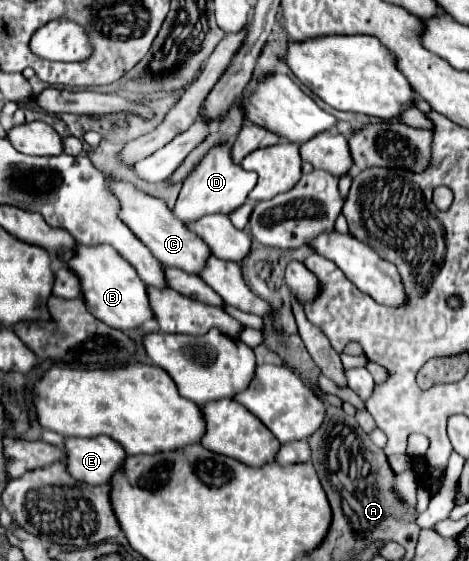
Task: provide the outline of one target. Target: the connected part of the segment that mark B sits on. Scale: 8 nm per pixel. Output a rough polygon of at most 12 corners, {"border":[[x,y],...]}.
{"border":[[113,248],[67,264],[87,310],[117,330],[153,320],[147,286]]}

